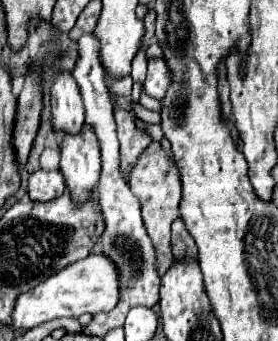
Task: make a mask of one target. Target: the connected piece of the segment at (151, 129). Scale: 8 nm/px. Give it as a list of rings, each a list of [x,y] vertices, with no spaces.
[[[133,113],[133,116],[135,117],[135,124],[137,125],[137,128],[140,131],[143,131],[147,133],[149,136],[151,136],[153,141],[157,141],[157,142],[161,141],[161,139],[164,136],[164,133],[160,125],[145,123],[144,121],[141,121],[141,119],[139,119],[135,115],[135,113]]]

